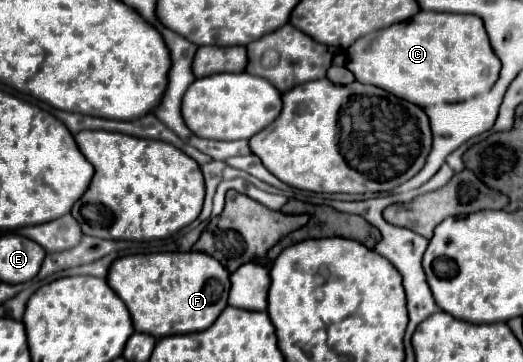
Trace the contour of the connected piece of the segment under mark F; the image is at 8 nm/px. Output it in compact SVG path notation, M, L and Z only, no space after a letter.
M200 251L158 252L158 254L148 254L148 256L142 256L142 254L140 256L122 256L122 258L112 262L106 280L108 280L108 286L122 298L122 302L130 310L134 330L144 332L144 334L152 334L154 338L206 330L208 326L214 324L214 320L220 316L220 312L228 306L230 272L220 262L216 262L212 256Z

